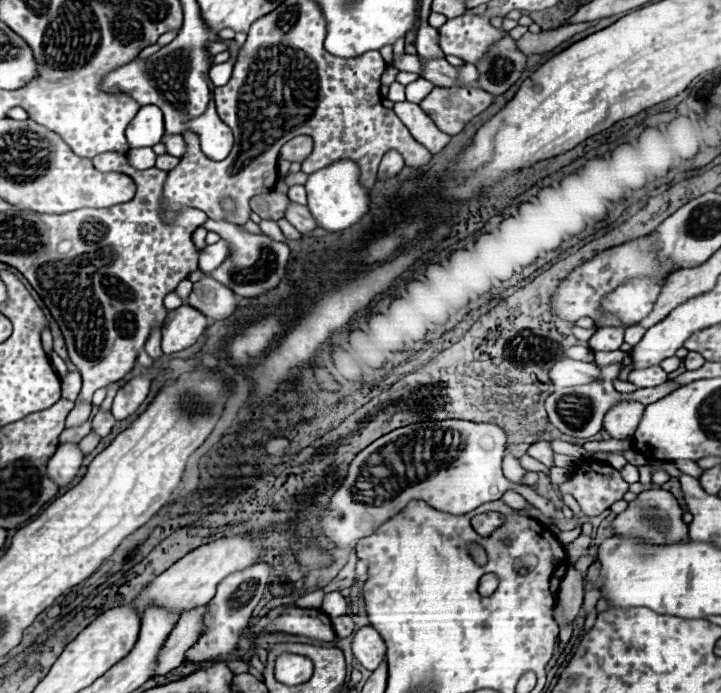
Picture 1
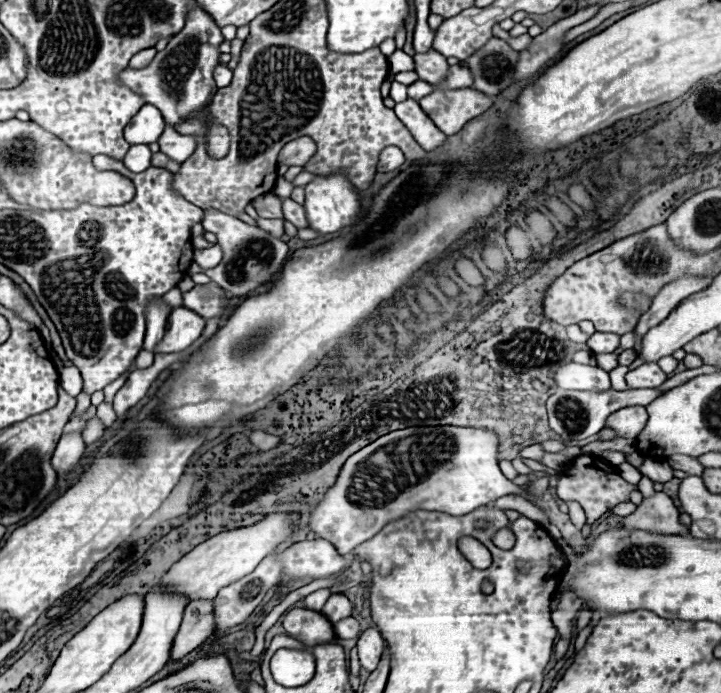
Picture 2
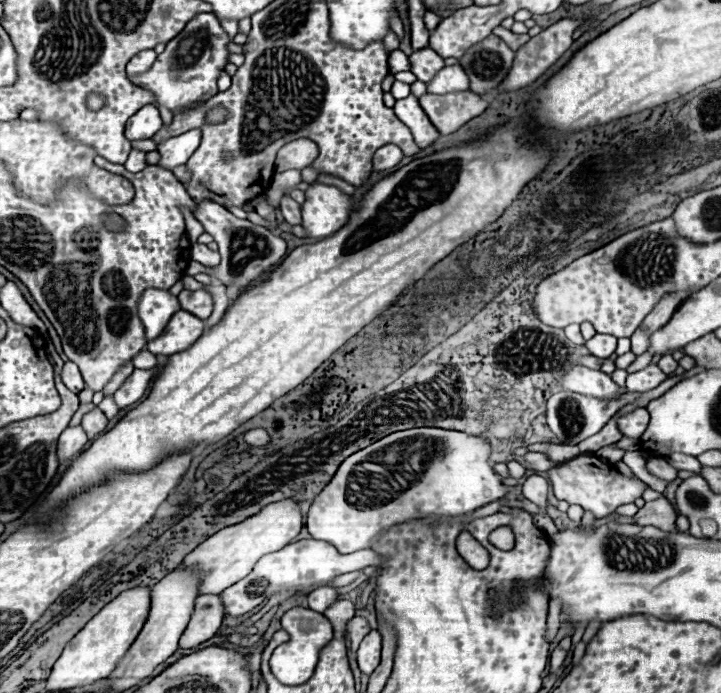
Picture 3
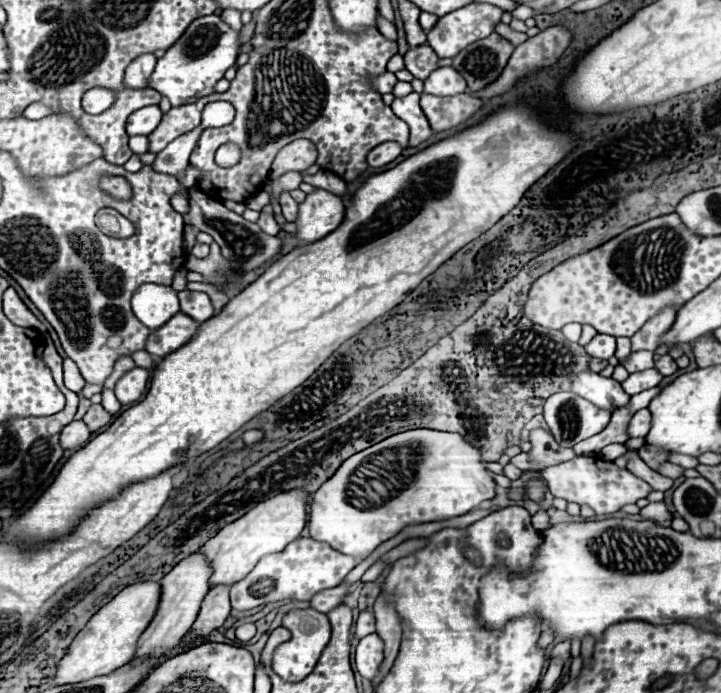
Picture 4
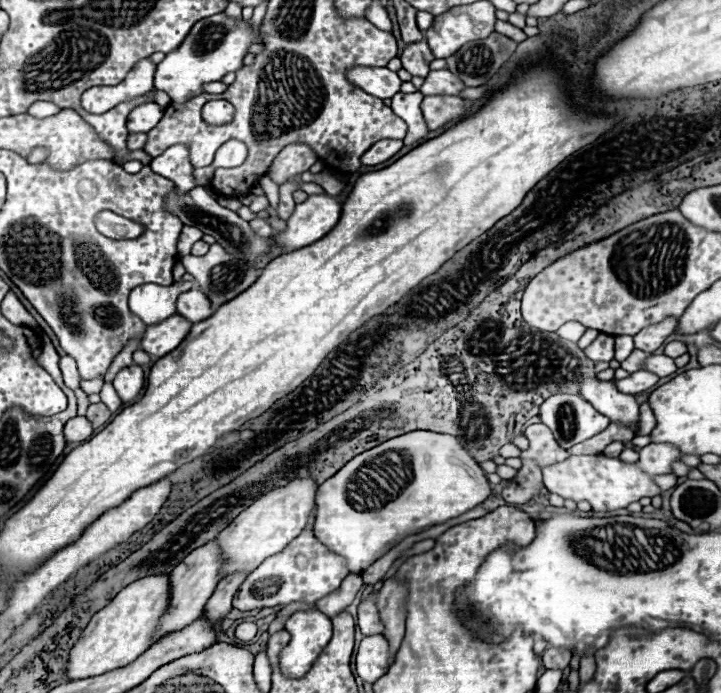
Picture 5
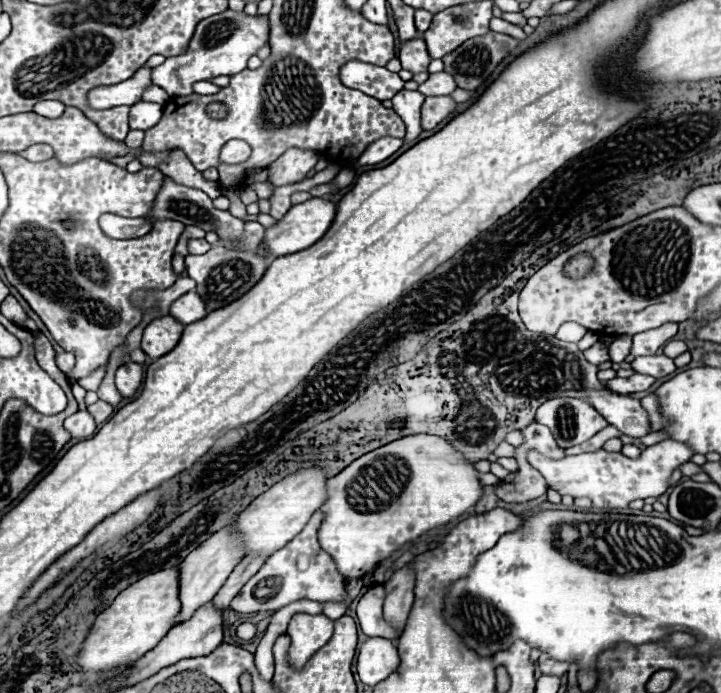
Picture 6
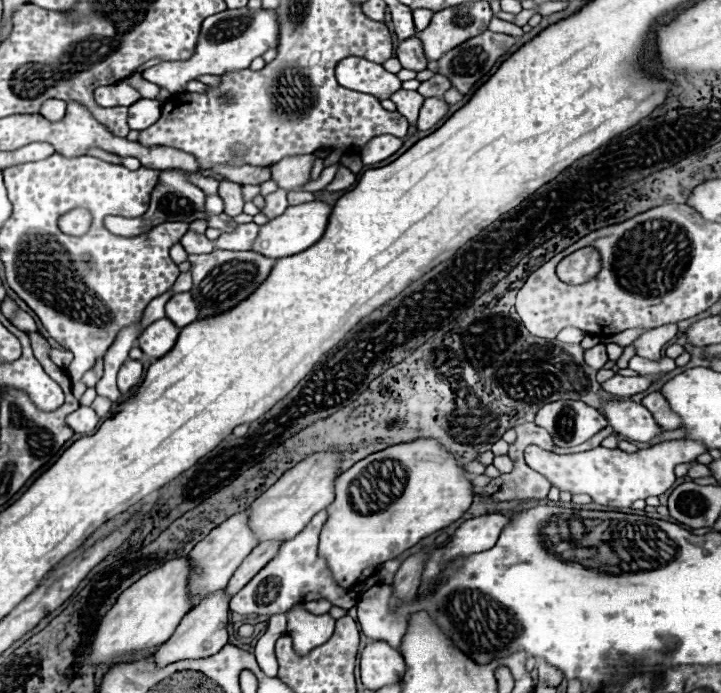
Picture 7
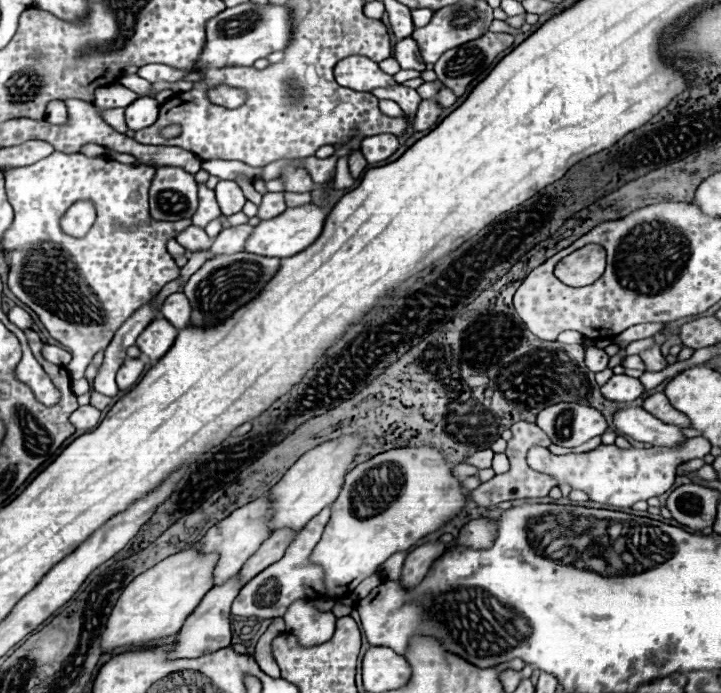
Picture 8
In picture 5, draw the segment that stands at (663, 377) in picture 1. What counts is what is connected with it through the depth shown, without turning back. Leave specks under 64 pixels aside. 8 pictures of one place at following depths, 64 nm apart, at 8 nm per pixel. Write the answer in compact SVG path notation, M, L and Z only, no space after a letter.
M638 370L638 372L630 374L628 378L614 380L616 388L624 394L640 394L640 392L652 388L656 382L658 382L658 376L652 372L646 372L646 370Z

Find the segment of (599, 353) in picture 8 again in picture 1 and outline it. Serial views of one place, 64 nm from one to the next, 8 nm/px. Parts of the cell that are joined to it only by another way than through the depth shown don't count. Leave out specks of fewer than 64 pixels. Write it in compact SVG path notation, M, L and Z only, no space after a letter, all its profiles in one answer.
M598 328L594 336L588 340L594 352L612 352L618 350L624 342L624 330L618 328Z

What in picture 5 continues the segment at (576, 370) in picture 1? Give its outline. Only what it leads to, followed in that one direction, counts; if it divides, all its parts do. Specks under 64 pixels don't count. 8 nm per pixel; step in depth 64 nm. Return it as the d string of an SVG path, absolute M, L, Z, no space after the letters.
M584 378L580 382L580 394L600 414L608 416L610 422L628 426L632 432L636 432L638 418L640 418L640 406L636 404L634 396L618 392L614 388L612 380L598 380L598 378L590 380L590 378Z

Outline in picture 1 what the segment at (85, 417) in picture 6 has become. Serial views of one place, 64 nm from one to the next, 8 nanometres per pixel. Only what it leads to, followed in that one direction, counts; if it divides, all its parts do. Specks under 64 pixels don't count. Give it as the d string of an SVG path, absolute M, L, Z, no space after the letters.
M76 442L60 444L58 450L56 450L56 454L48 462L48 474L50 474L50 478L58 486L66 486L76 476L78 468L82 464L82 458L84 458L84 454L82 454L82 450L78 448Z

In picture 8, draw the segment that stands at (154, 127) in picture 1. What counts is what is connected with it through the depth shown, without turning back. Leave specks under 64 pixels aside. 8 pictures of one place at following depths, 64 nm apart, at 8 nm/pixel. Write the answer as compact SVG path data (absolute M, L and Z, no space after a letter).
M150 96L138 98L138 102L134 102L134 106L126 106L128 128L142 130L142 128L152 126L158 118L158 108L160 108L160 104L154 98L150 98Z

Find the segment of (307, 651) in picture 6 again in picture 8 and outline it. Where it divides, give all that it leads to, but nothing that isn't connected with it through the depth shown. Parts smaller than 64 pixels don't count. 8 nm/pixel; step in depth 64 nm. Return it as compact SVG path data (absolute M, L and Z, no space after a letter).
M300 598L292 602L282 616L286 632L294 634L302 646L316 646L332 638L336 616L332 612L320 612L312 600Z

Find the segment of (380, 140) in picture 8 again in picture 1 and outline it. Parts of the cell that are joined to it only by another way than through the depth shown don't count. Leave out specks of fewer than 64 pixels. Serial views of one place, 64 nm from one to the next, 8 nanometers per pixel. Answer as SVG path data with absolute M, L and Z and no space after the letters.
M388 150L380 162L380 170L378 170L378 178L384 180L384 178L390 178L390 176L396 176L400 170L404 168L404 160L402 160L402 154L398 154L396 150Z

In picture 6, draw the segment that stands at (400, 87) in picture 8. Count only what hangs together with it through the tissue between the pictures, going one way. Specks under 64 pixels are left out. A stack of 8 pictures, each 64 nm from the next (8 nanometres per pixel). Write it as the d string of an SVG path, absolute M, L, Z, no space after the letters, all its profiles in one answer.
M400 90L394 98L392 98L392 104L394 104L394 110L396 114L406 122L408 126L408 134L404 140L414 140L420 136L422 128L420 128L420 106L424 102L424 94L418 94L416 90Z

